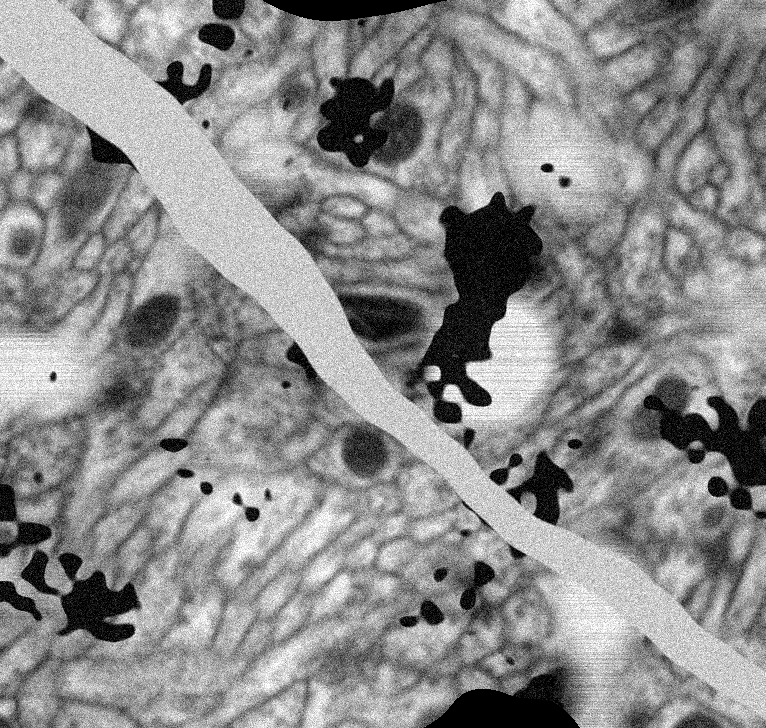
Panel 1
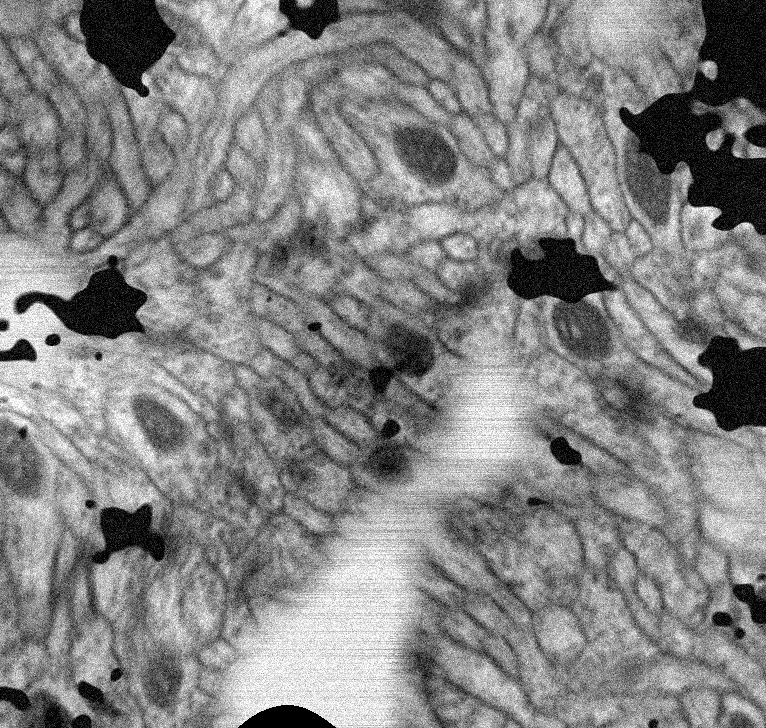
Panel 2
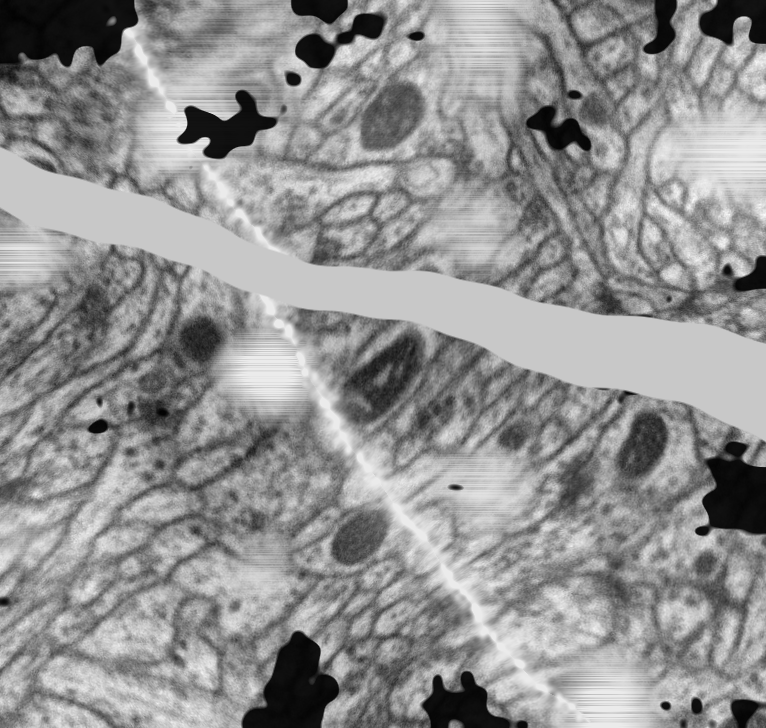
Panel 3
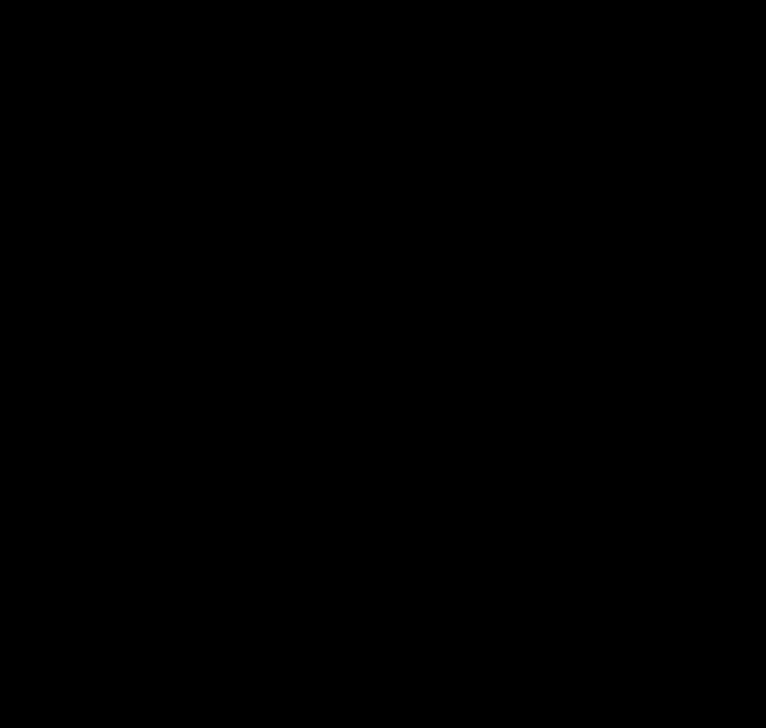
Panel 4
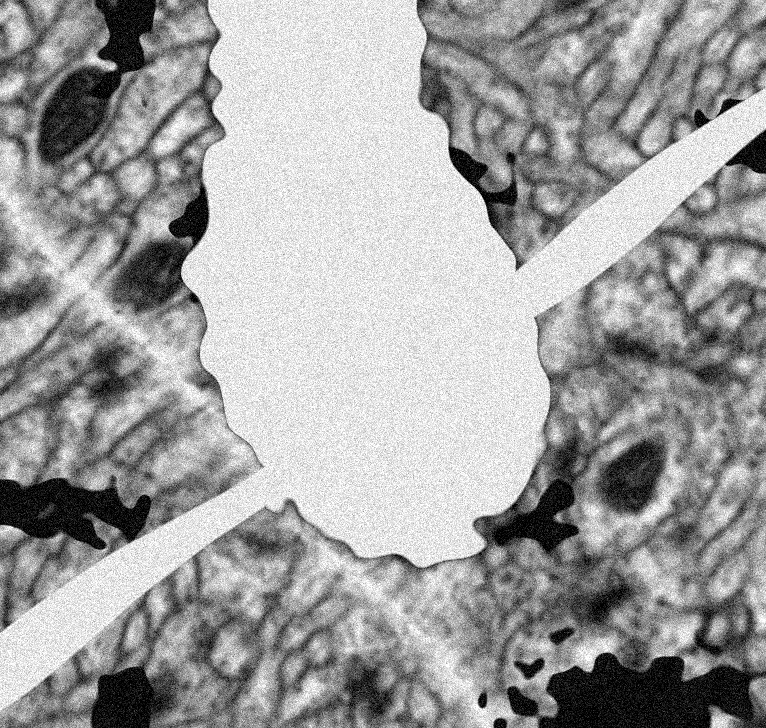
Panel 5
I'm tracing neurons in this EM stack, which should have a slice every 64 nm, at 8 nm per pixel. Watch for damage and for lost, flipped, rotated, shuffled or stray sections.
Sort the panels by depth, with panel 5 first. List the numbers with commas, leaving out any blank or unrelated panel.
5, 2, 1, 3

